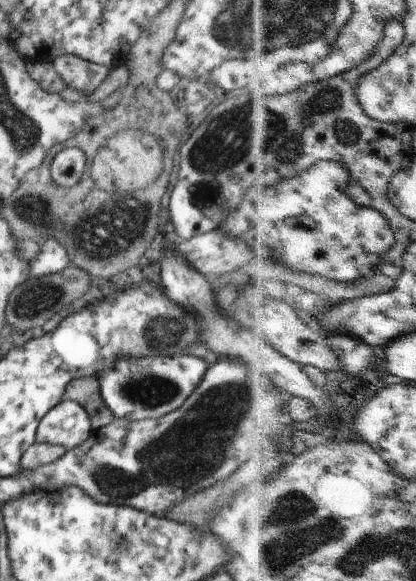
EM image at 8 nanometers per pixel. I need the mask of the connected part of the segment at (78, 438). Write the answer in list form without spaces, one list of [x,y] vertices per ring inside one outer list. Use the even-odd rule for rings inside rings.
[[[63,399],[42,418],[36,442],[61,445],[68,451],[82,445],[92,433],[87,411],[78,402]]]

